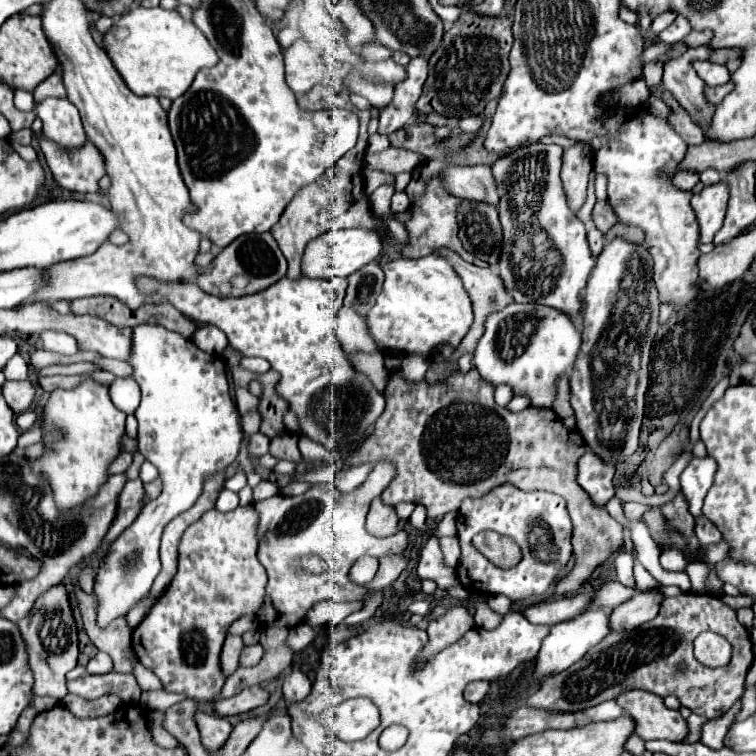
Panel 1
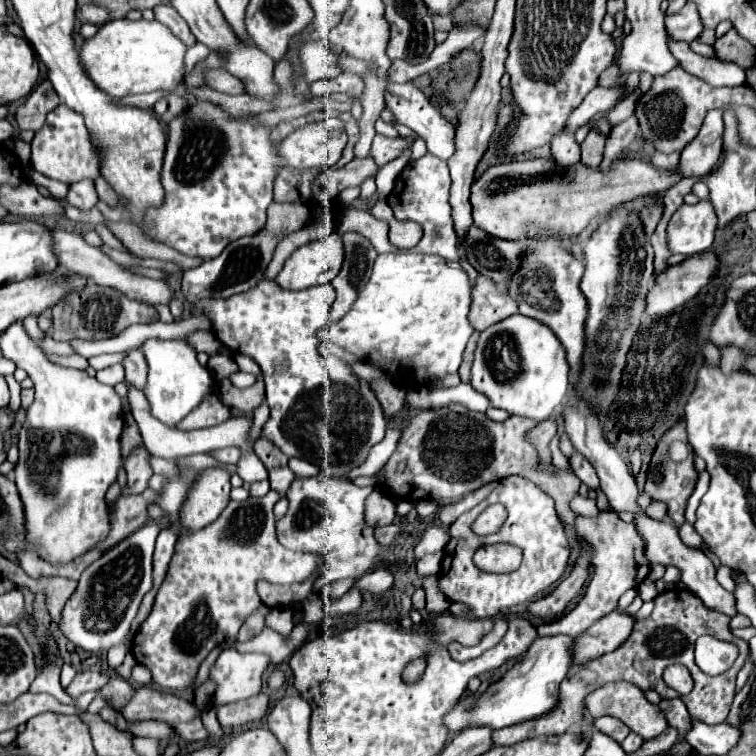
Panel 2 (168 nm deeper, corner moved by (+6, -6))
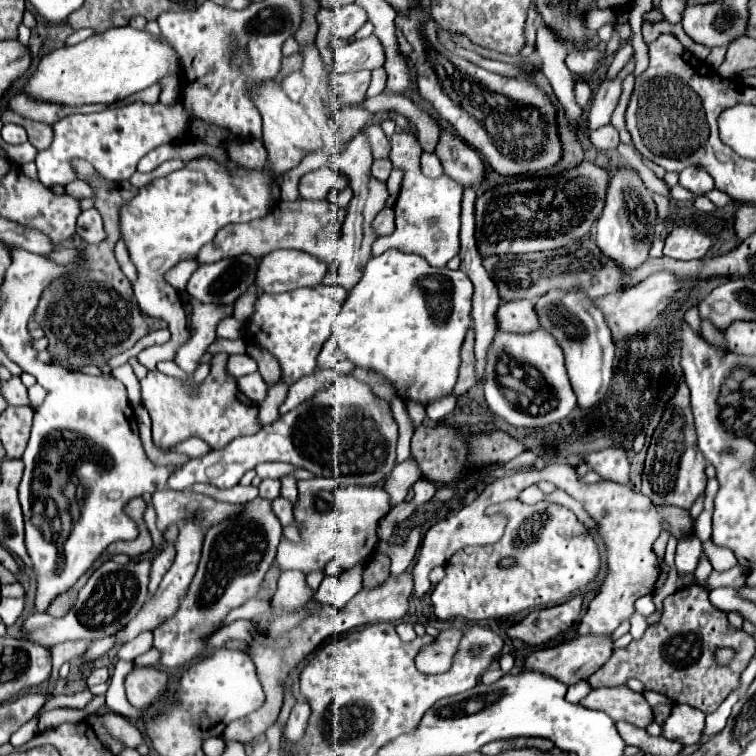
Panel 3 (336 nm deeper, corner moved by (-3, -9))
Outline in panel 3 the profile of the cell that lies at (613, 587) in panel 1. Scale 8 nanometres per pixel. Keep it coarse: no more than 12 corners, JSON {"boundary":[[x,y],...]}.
{"boundary":[[644,595],[636,601],[640,615],[656,611],[652,595]]}

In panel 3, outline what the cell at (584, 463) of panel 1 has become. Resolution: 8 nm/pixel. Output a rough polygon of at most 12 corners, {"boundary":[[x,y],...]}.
{"boundary":[[606,447],[584,457],[602,477],[628,485],[628,451]]}

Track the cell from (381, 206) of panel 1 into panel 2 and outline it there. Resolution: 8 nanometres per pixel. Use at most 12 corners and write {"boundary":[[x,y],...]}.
{"boundary":[[409,154],[385,164],[375,176],[377,192],[391,194]]}

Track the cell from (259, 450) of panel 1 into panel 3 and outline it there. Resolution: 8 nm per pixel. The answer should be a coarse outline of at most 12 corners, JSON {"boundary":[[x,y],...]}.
{"boundary":[[188,437],[168,451],[188,457],[202,457],[210,447],[198,439]]}

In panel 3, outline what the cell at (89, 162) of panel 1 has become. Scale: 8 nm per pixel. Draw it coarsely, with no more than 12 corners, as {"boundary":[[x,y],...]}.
{"boundary":[[96,209],[82,211],[78,235],[88,245],[106,241],[102,217]]}

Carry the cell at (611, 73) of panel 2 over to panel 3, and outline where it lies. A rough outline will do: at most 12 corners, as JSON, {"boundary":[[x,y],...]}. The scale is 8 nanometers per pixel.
{"boundary":[[576,85],[574,97],[582,109],[590,105],[590,87]]}

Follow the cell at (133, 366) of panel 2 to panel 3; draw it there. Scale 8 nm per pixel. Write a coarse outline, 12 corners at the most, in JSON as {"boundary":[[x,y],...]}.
{"boundary":[[226,353],[192,397],[158,370],[140,380],[152,439],[222,449],[260,431]]}

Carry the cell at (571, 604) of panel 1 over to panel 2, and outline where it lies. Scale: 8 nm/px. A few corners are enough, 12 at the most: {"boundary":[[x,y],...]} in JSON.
{"boundary":[[577,516],[595,574],[579,604],[537,626],[579,636],[649,574],[635,524]]}

